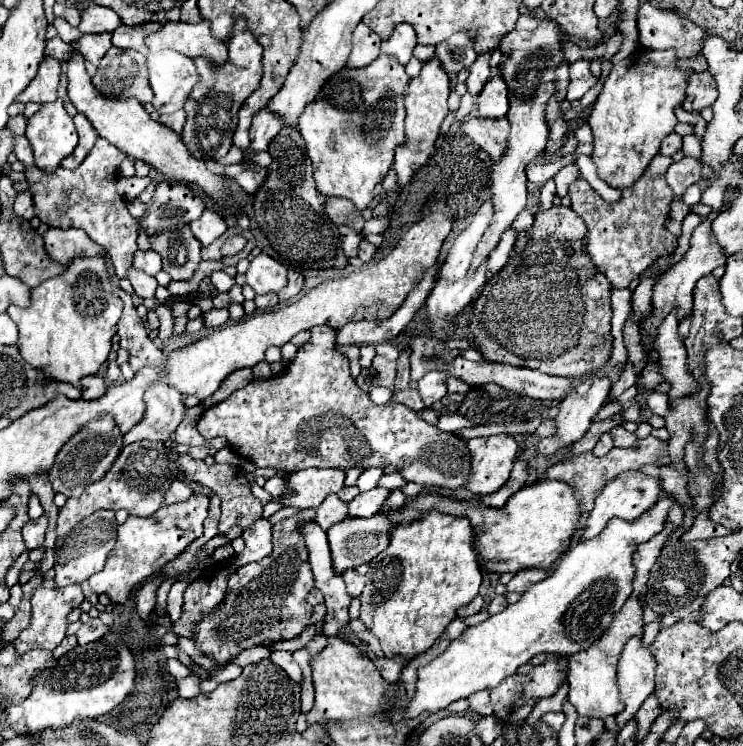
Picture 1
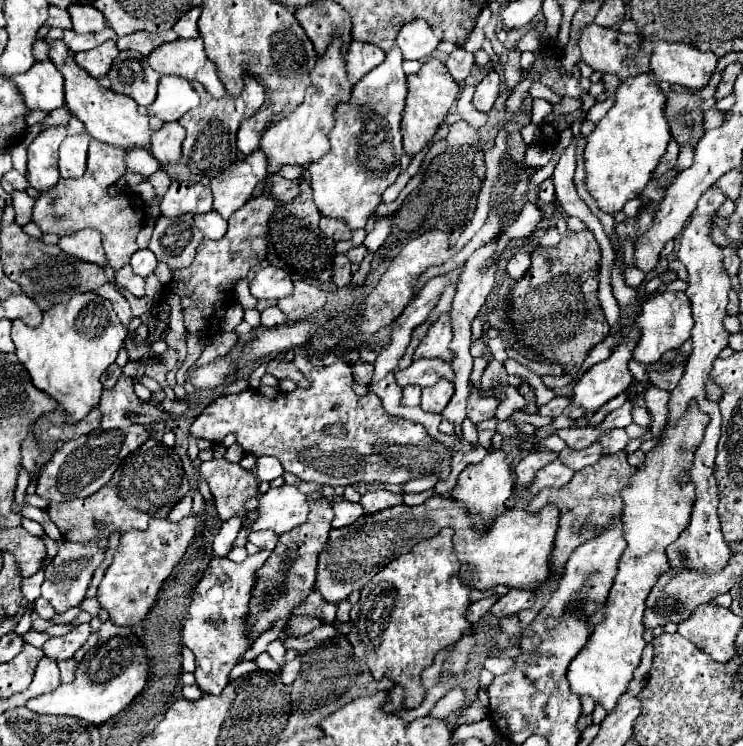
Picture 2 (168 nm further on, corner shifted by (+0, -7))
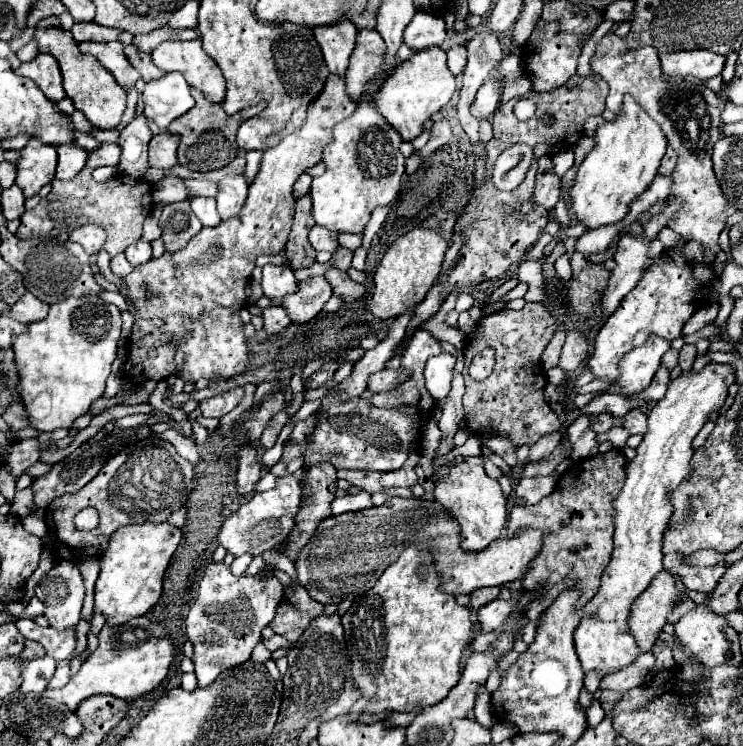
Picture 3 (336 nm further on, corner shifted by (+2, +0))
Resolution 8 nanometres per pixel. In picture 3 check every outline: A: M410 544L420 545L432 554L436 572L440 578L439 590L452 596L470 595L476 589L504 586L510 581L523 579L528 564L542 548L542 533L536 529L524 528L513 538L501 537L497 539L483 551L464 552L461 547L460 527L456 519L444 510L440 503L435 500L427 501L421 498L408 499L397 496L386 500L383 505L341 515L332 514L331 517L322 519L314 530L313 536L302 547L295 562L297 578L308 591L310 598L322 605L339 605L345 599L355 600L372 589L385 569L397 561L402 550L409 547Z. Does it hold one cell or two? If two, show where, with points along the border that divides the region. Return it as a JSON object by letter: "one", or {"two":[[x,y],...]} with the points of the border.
{"A":"one"}

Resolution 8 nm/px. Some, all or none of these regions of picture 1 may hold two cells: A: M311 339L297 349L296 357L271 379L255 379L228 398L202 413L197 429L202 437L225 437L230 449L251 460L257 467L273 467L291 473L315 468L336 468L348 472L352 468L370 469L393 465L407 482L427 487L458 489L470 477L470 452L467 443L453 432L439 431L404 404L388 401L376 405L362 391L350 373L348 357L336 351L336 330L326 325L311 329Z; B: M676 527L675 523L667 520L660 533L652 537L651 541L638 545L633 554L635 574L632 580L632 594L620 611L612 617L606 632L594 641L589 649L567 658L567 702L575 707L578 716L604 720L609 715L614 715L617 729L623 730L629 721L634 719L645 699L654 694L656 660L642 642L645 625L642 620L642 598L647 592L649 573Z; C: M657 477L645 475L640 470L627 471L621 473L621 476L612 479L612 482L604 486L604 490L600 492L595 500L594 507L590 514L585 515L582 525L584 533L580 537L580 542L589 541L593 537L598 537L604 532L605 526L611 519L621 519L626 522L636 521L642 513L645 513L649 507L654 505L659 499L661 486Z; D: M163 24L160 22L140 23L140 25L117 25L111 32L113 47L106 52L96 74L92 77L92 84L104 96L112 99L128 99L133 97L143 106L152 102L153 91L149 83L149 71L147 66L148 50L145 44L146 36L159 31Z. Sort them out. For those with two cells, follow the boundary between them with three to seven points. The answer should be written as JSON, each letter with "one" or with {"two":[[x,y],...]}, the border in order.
{"A":"one","B":{"two":[[641,638],[632,636],[623,645],[618,657],[616,679],[623,707],[615,716]]},"C":"one","D":{"two":[[113,46],[133,48],[146,55]]}}

